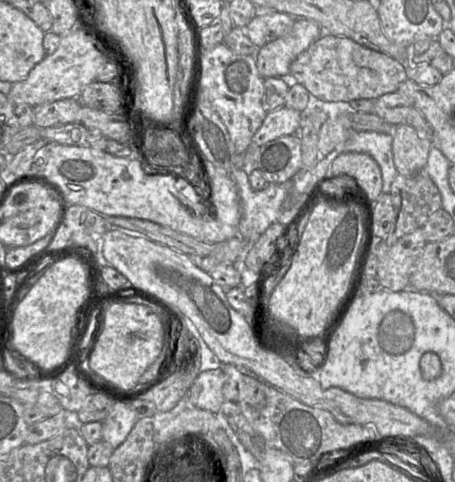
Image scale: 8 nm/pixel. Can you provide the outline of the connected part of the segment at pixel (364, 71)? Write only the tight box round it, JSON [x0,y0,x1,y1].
[289,34,407,102]

